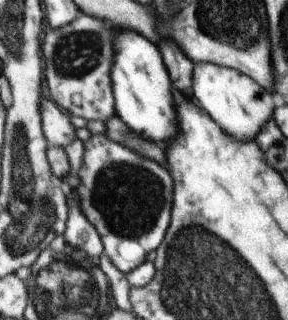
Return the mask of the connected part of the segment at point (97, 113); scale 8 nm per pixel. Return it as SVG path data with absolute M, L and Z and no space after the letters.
M77 16L63 28L48 27L43 39L43 54L47 62L46 80L54 101L70 115L106 123L118 114L113 102L114 80L111 68L111 38L113 30L93 16Z

